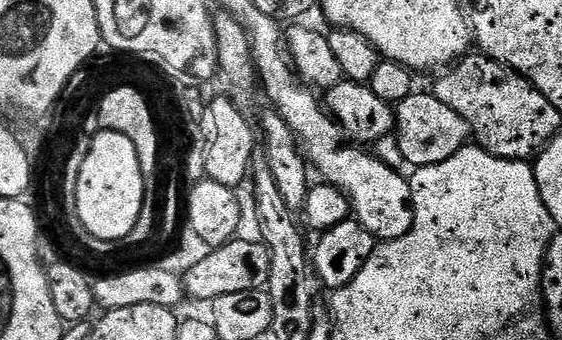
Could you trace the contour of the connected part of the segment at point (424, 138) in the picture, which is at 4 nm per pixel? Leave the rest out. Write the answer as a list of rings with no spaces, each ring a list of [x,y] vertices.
[[[414,91],[406,99],[402,99],[395,106],[396,128],[394,134],[398,145],[401,147],[402,155],[409,166],[419,167],[422,165],[433,165],[450,159],[470,141],[470,130],[468,124],[454,111],[454,107],[446,107],[431,92],[420,93]]]

